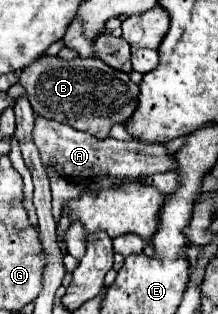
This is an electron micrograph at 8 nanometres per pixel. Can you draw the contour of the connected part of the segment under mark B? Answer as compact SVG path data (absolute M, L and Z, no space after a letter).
M43 54L33 64L23 68L19 82L27 90L29 102L33 104L33 112L37 116L45 116L45 118L69 124L69 126L73 126L73 128L77 128L81 132L87 132L87 134L91 134L95 138L107 138L109 128L113 124L125 124L131 118L131 114L135 112L135 108L137 108L139 86L129 80L129 74L107 66L99 58L75 58L75 60L67 62L67 60L61 60L59 56Z

